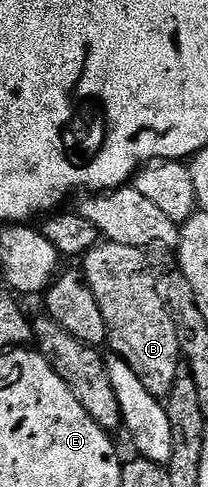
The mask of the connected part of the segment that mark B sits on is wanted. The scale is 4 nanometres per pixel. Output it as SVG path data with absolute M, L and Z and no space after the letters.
M98 241L83 256L83 280L91 288L99 312L103 312L108 349L131 366L148 392L164 400L169 397L177 375L182 373L183 359L175 320L171 320L171 312L159 300L157 274L149 267L145 254L140 246Z

